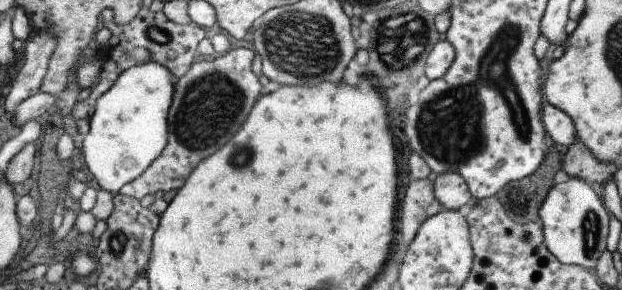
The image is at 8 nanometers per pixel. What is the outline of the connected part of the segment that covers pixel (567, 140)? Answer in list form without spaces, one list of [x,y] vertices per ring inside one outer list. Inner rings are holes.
[[[550,102],[543,105],[543,121],[553,143],[570,147],[578,139],[573,117]]]

